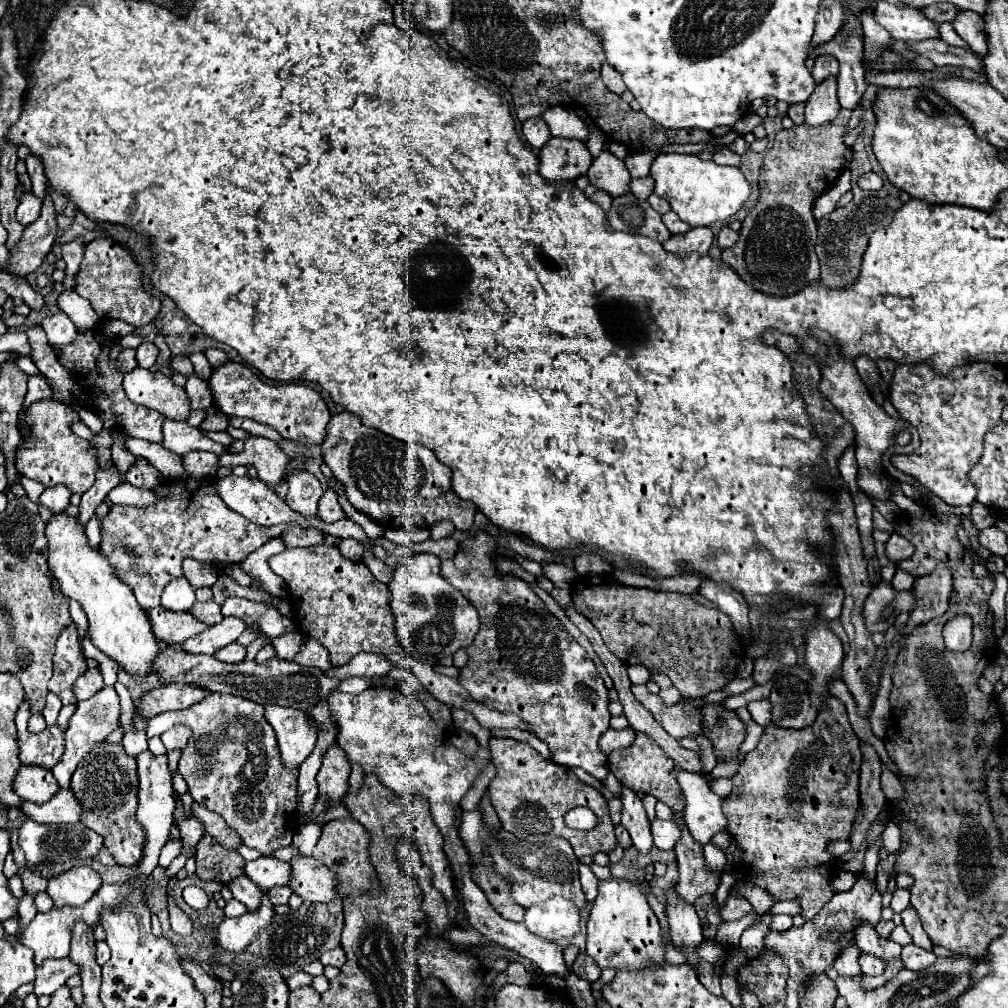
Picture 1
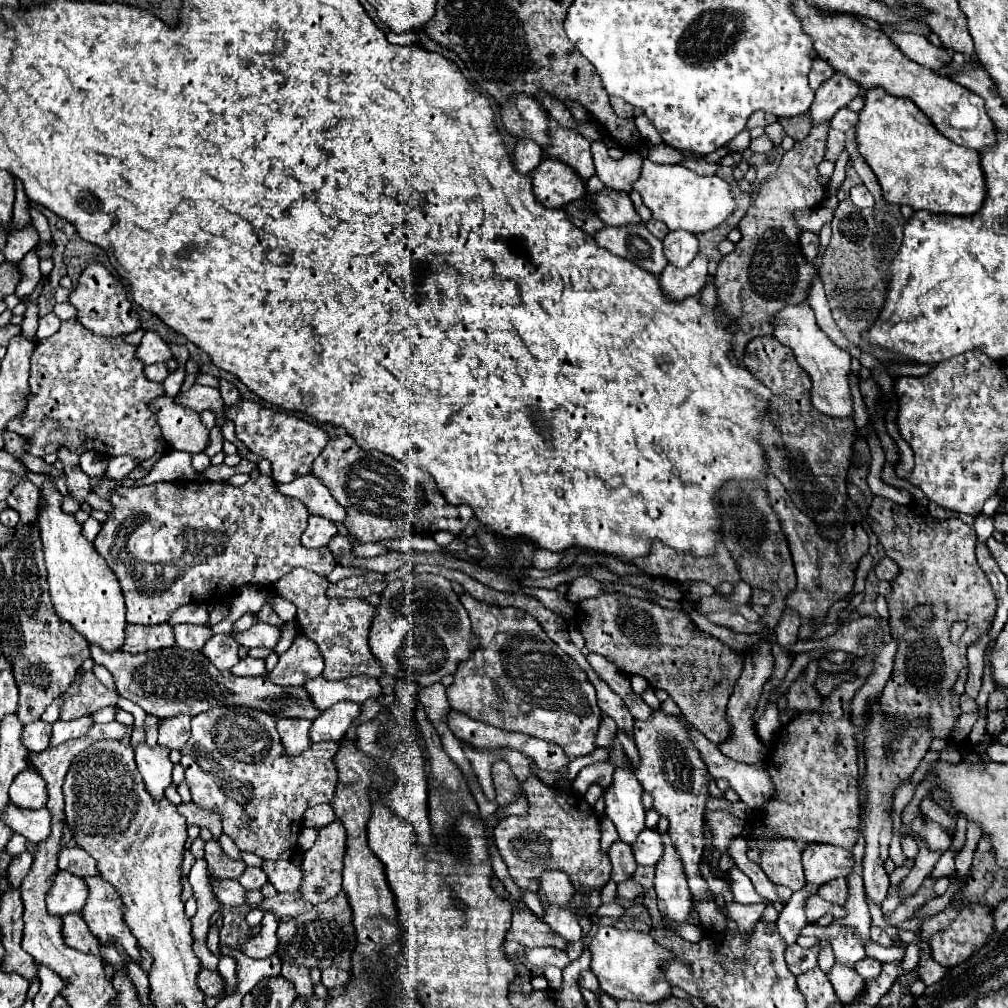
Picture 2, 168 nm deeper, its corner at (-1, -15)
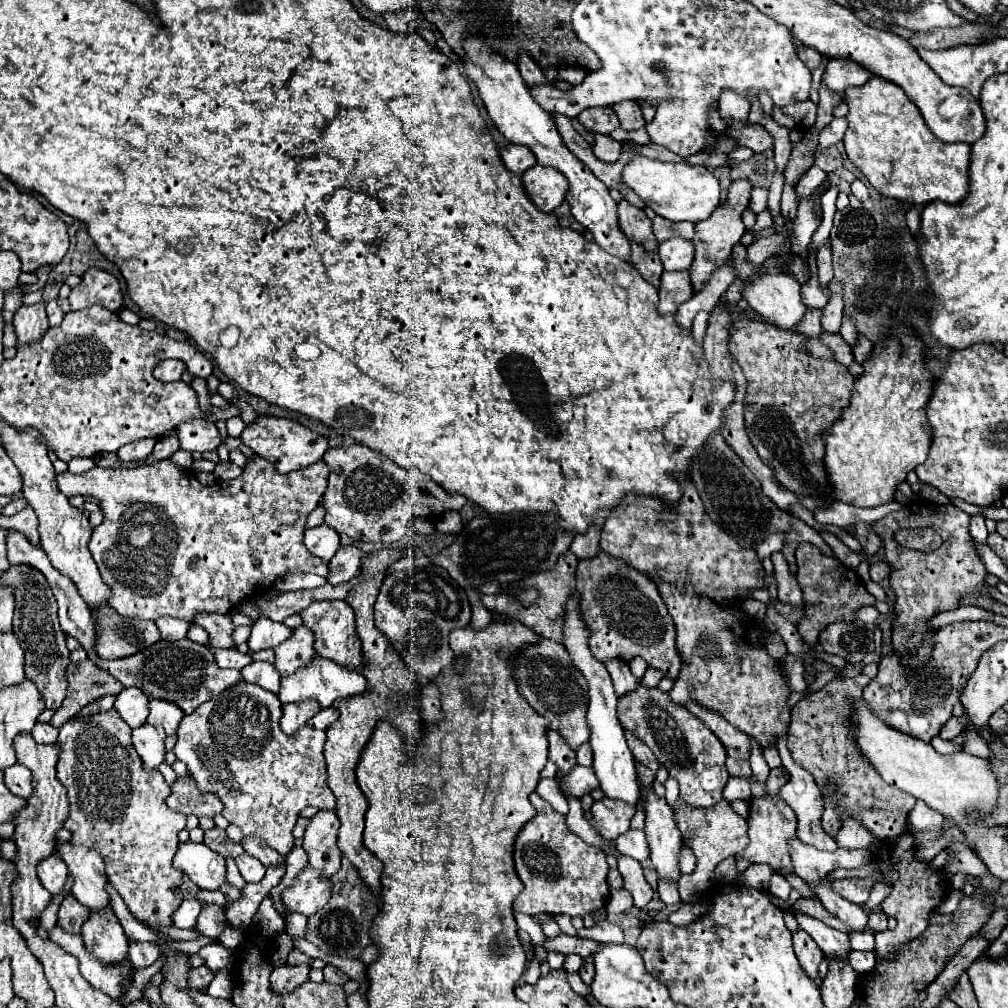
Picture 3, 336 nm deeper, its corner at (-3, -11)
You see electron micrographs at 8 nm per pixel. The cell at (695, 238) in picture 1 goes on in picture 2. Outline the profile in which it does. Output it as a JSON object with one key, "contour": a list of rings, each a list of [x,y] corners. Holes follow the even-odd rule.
{"contour":[[[699,253],[683,269],[669,263],[661,273],[661,287],[663,287],[665,295],[673,301],[681,301],[687,295],[697,295],[709,277],[707,263],[709,263],[707,255],[703,255],[703,253]]]}

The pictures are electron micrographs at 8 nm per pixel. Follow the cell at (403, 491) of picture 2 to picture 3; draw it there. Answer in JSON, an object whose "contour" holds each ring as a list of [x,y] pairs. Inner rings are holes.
{"contour":[[[363,445],[329,449],[323,459],[331,467],[329,487],[321,501],[325,507],[325,525],[355,541],[391,545],[409,535],[409,519],[413,515],[437,519],[447,511],[461,511],[467,501],[459,493],[451,495],[441,489],[429,475],[403,469],[395,461],[389,461],[385,455]]]}

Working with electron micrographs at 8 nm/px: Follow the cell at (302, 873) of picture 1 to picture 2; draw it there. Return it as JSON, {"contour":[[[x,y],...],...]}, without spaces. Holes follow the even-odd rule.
{"contour":[[[265,861],[263,871],[267,873],[269,881],[279,893],[301,893],[301,883],[303,883],[303,871],[299,865],[293,861]]]}

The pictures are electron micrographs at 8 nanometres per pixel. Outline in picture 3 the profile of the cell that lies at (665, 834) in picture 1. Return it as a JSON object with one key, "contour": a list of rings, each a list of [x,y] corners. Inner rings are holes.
{"contour":[[[627,831],[615,839],[615,847],[621,855],[633,857],[637,861],[645,861],[649,857],[649,843],[643,831]]]}

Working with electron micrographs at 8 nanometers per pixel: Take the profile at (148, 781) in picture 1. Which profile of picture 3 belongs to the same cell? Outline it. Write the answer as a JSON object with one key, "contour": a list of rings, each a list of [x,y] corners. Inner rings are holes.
{"contour":[[[143,723],[133,729],[133,747],[143,759],[145,769],[157,769],[161,761],[165,761],[165,731],[161,727],[153,727],[151,723]]]}

